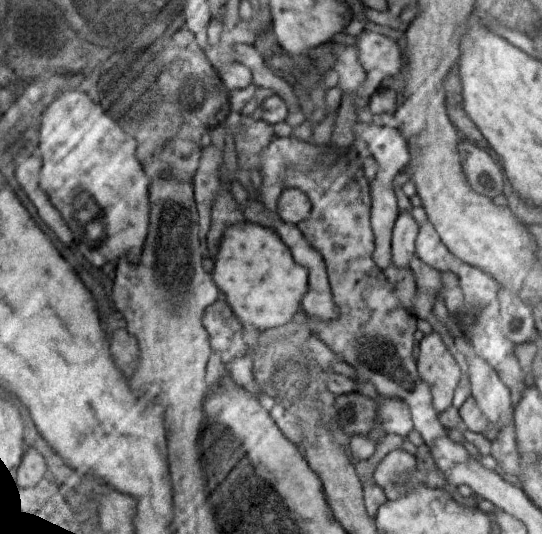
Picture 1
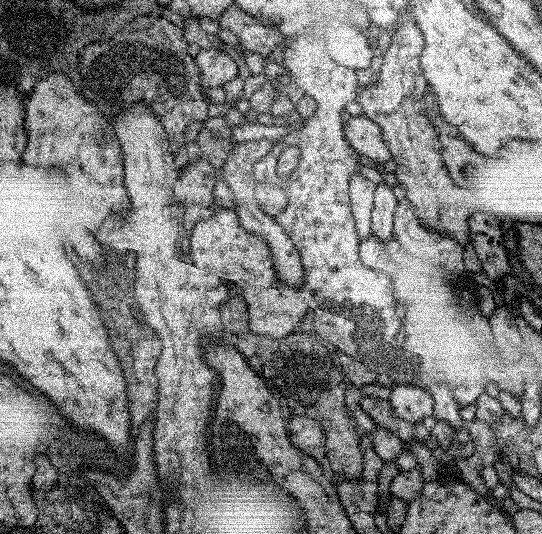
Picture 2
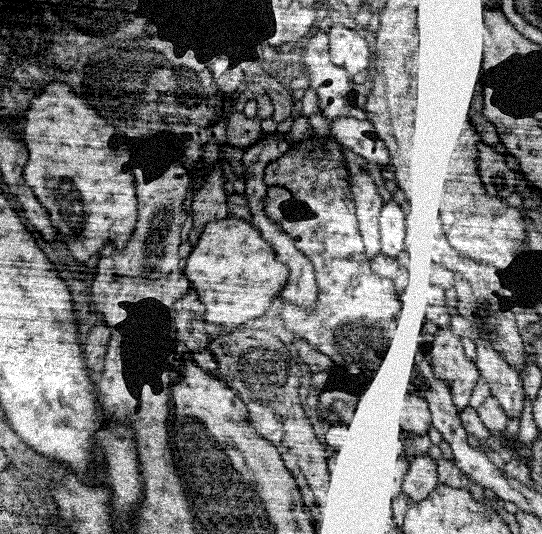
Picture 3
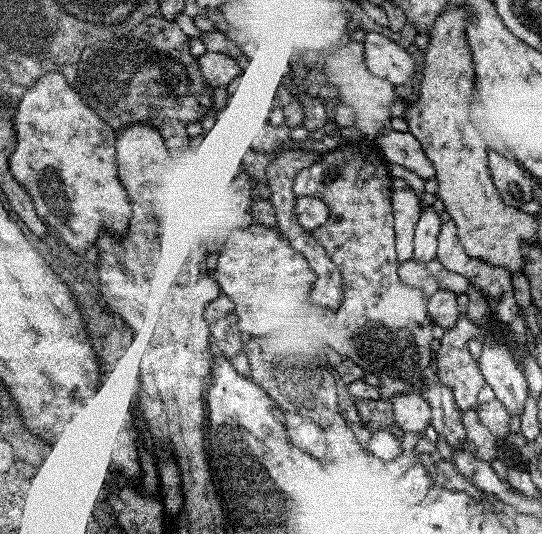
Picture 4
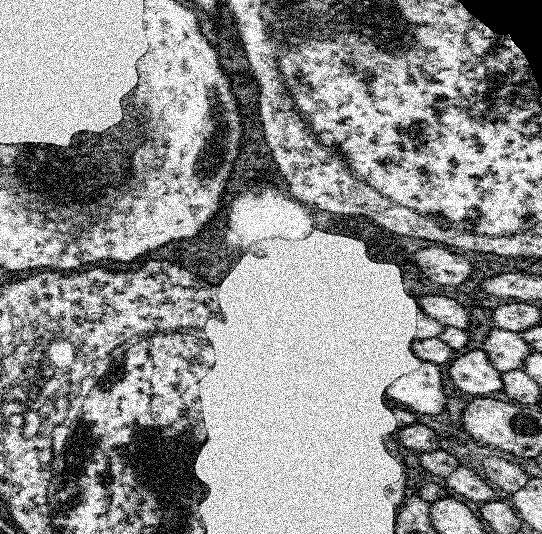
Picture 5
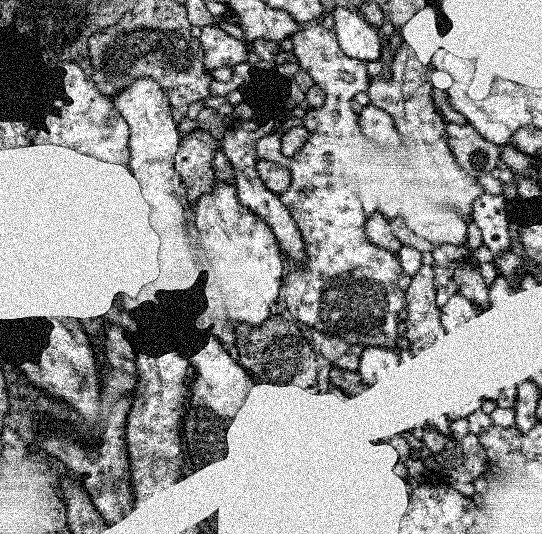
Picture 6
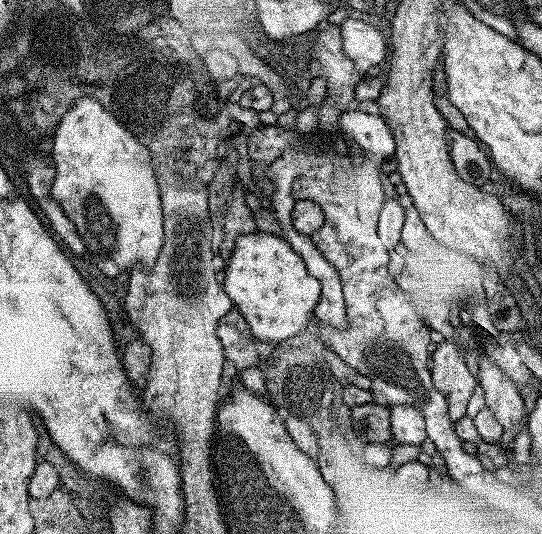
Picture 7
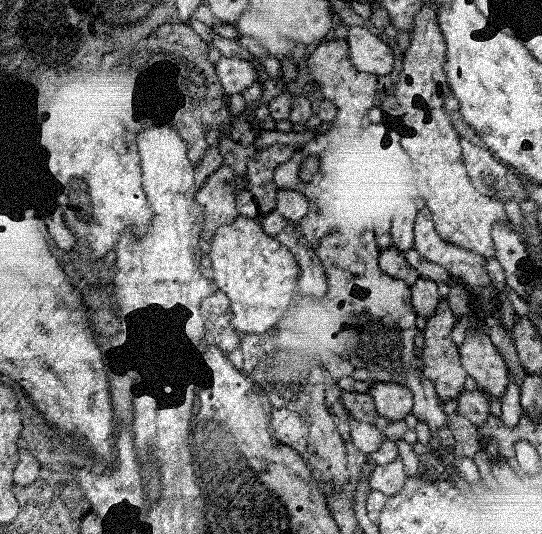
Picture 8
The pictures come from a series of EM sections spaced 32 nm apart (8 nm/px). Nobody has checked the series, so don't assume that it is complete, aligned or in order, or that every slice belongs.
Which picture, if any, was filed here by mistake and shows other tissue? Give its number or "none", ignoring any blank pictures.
5

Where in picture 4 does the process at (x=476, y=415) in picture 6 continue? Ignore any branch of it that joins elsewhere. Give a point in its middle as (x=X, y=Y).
(x=494, y=417)

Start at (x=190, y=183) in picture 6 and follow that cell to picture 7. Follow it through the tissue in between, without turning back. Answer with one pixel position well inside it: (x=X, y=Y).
(x=238, y=219)

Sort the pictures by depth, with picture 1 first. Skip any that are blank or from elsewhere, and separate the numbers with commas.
1, 7, 3, 4, 8, 2, 6

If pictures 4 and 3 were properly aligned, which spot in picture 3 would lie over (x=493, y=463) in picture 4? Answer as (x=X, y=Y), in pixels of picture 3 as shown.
(x=493, y=459)

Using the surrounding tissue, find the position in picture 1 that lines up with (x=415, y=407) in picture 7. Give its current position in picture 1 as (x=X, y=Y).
(x=401, y=396)

